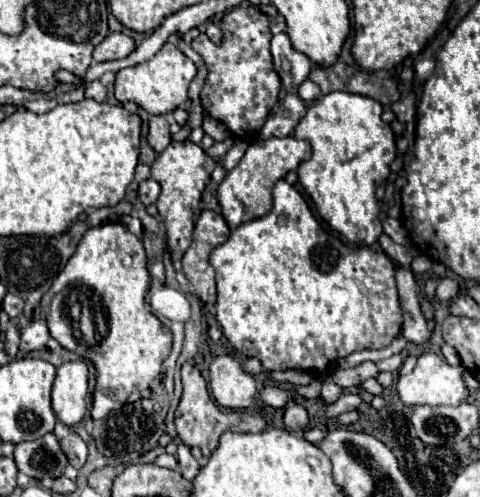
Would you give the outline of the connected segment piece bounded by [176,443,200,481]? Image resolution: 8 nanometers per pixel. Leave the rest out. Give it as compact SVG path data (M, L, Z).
M180 443L178 445L178 453L176 453L176 459L178 459L178 467L180 467L180 473L190 481L192 477L196 477L196 473L200 471L200 463L192 457L192 453L190 453L190 449L184 445L184 443Z

